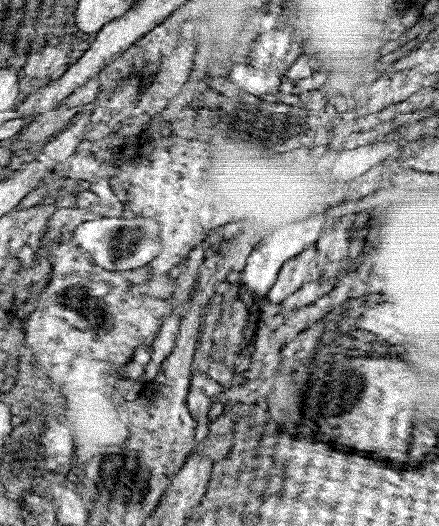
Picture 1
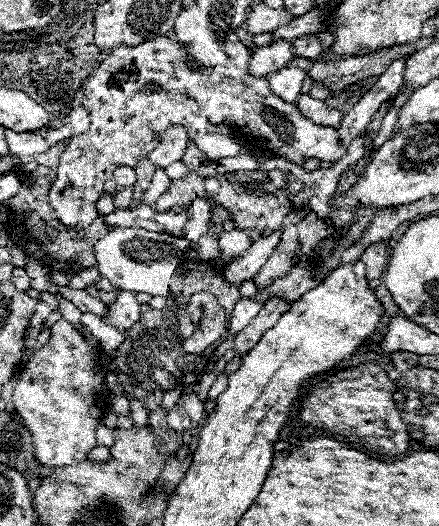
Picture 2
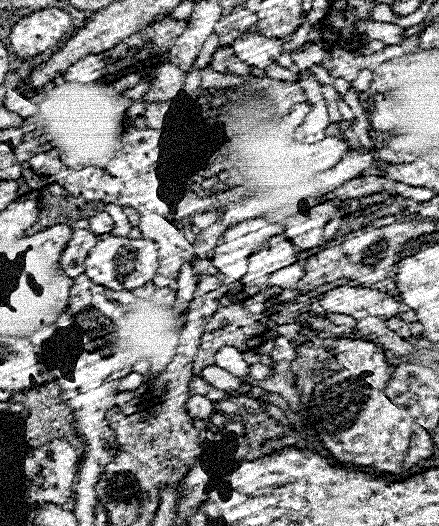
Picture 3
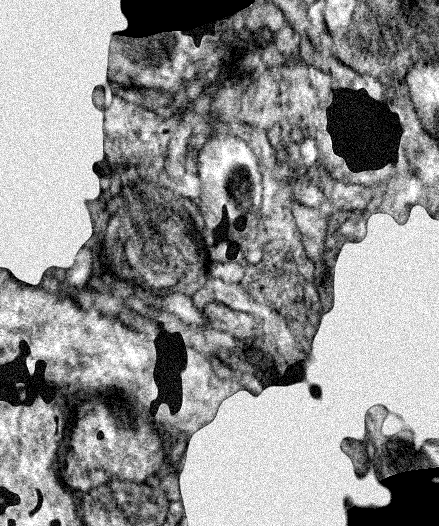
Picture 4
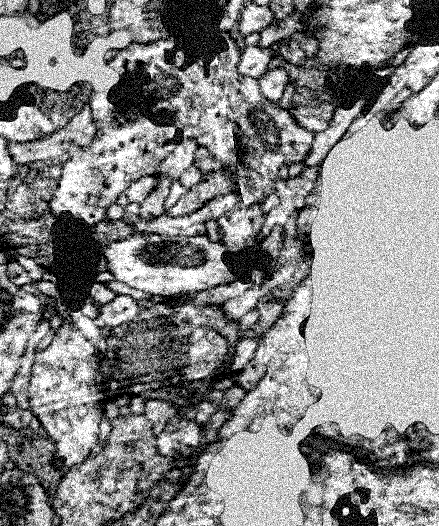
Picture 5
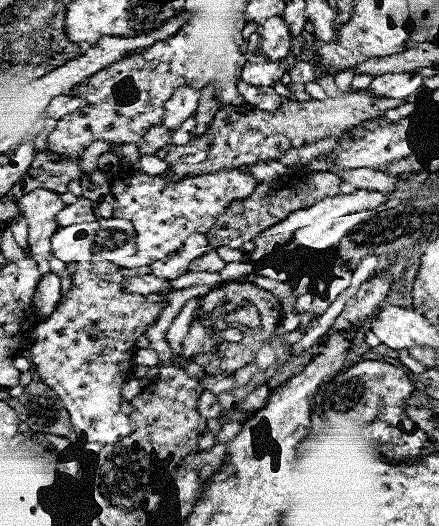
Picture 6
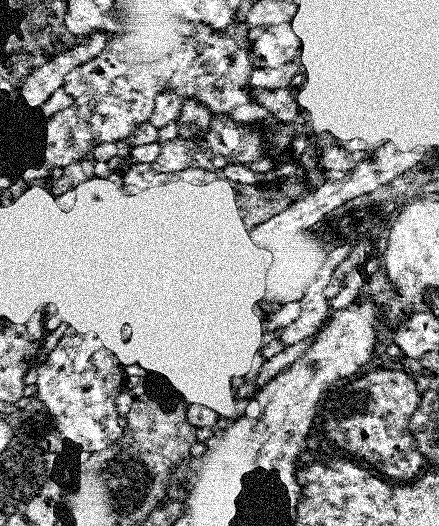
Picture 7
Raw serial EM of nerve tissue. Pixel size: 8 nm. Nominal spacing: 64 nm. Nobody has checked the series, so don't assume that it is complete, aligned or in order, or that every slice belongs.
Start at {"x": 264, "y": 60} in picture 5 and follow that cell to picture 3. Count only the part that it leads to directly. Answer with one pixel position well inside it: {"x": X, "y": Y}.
{"x": 278, "y": 17}

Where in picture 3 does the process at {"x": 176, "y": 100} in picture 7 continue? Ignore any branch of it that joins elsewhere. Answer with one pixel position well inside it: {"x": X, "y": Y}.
{"x": 207, "y": 14}

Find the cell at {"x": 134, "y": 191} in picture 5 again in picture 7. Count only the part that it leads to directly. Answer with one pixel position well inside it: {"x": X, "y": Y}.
{"x": 103, "y": 153}

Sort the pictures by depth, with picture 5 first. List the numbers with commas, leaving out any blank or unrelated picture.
5, 2, 4, 7, 6, 1, 3

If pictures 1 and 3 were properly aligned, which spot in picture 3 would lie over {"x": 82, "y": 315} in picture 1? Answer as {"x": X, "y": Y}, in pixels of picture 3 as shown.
{"x": 91, "y": 337}

